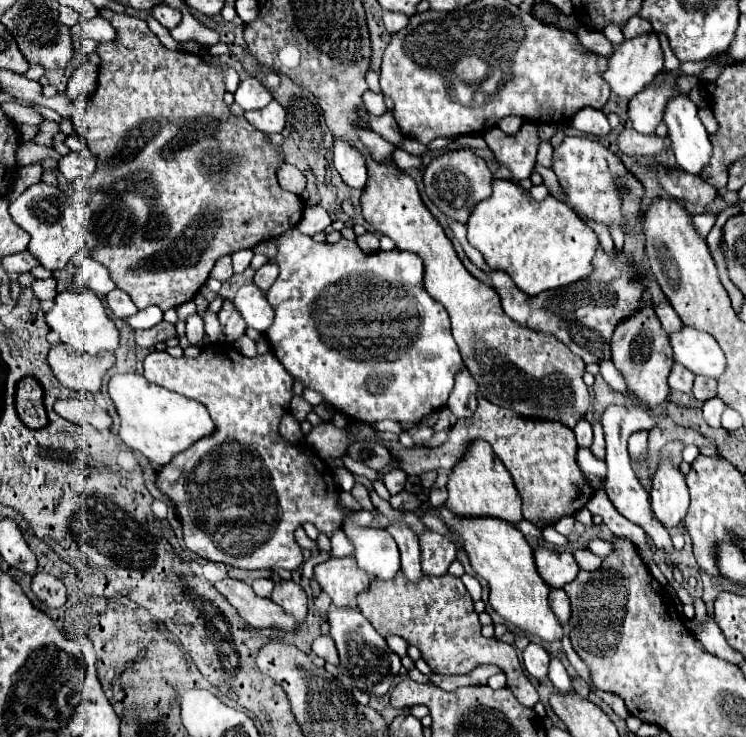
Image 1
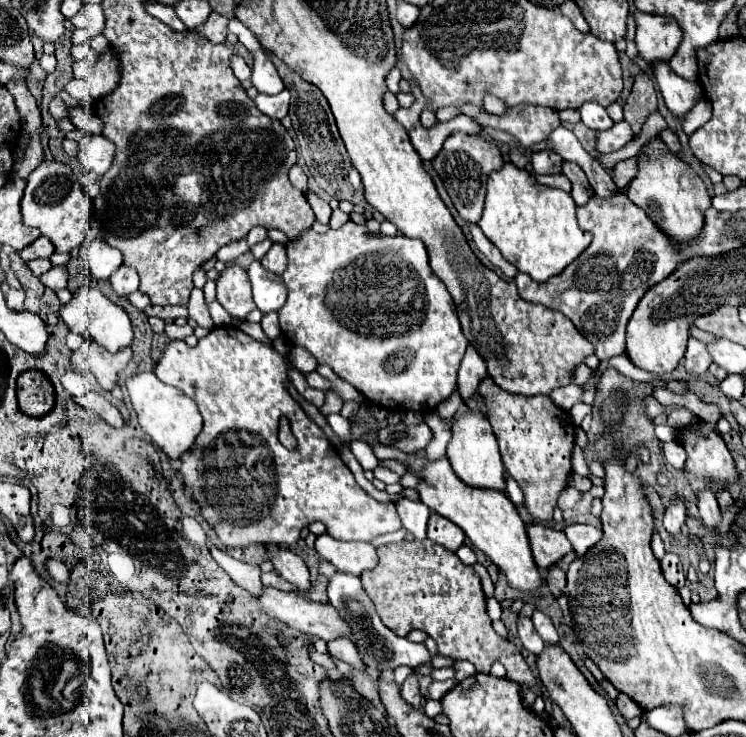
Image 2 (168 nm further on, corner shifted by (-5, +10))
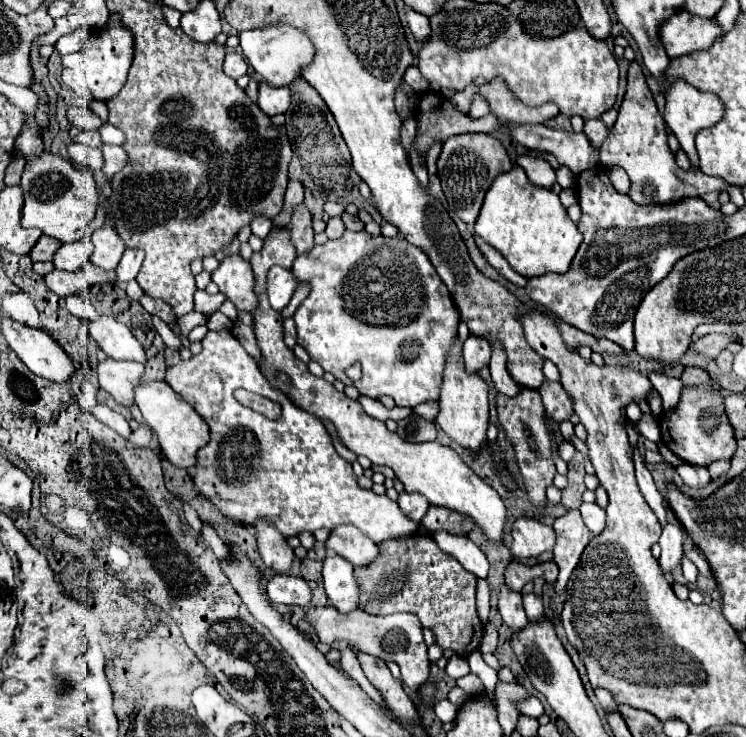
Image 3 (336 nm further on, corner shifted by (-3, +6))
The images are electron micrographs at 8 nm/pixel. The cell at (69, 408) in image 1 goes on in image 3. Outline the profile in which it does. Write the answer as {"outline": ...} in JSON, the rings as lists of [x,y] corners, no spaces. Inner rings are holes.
{"outline":[[[96,405],[96,407],[92,409],[92,415],[94,415],[98,421],[102,421],[104,425],[108,425],[110,429],[114,429],[118,435],[122,435],[122,437],[128,437],[128,435],[130,435],[130,425],[128,425],[128,421],[126,421],[120,413],[112,411],[110,407],[106,407],[106,405]]]}

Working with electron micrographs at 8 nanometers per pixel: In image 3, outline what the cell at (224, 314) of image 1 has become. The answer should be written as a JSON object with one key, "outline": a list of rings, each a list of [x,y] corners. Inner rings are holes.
{"outline":[[[240,255],[224,257],[220,267],[212,273],[212,281],[218,285],[220,293],[224,293],[226,299],[236,305],[238,311],[252,313],[258,307],[252,267]]]}

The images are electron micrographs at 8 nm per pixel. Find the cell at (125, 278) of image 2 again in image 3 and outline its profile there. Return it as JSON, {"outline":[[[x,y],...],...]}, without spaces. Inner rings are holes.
{"outline":[[[126,249],[122,255],[122,261],[116,267],[116,285],[126,287],[126,283],[138,275],[138,271],[142,267],[142,259],[144,259],[144,253],[134,251],[134,249]]]}

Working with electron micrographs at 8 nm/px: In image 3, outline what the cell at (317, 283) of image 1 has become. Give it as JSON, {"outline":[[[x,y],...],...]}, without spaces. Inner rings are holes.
{"outline":[[[346,229],[342,237],[328,239],[324,245],[314,245],[308,253],[298,255],[292,275],[298,285],[310,285],[310,293],[296,309],[294,321],[298,333],[296,343],[310,353],[312,361],[320,363],[324,371],[332,373],[344,385],[354,385],[360,395],[370,399],[392,397],[398,407],[410,409],[440,399],[448,353],[458,337],[460,315],[430,259],[416,245],[402,237],[372,237],[364,229]],[[354,363],[362,365],[362,377],[358,381],[346,375],[346,369]]]}

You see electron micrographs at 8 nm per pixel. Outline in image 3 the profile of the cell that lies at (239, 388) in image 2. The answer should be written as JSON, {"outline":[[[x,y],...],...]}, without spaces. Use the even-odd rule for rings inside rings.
{"outline":[[[228,329],[208,331],[202,339],[202,351],[198,355],[192,355],[188,361],[180,361],[166,369],[166,383],[184,401],[188,401],[210,427],[210,441],[196,455],[192,481],[196,485],[196,491],[212,501],[212,505],[230,521],[238,525],[256,525],[258,521],[268,521],[286,539],[302,531],[332,531],[340,525],[354,525],[376,545],[388,539],[408,537],[418,529],[414,521],[408,521],[400,513],[396,501],[388,499],[386,495],[376,495],[374,491],[358,487],[352,465],[336,453],[322,421],[316,415],[292,405],[292,401],[288,401],[288,397],[280,389],[274,389],[260,373],[254,359],[244,351],[240,341]],[[236,389],[246,389],[280,403],[282,417],[278,421],[270,421],[264,415],[244,407],[234,399]]]}

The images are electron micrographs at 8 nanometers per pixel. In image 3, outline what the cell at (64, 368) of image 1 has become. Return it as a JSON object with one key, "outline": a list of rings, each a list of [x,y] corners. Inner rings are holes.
{"outline":[[[104,359],[96,367],[100,387],[108,391],[120,405],[130,407],[134,403],[134,387],[140,383],[144,365],[136,361]]]}

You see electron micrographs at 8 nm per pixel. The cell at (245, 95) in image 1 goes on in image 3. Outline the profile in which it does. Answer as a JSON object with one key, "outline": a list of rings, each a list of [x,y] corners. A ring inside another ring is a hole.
{"outline":[[[270,25],[264,29],[252,29],[240,33],[240,47],[244,51],[244,57],[260,77],[260,81],[272,85],[272,87],[284,87],[292,79],[300,77],[300,69],[312,61],[312,43],[304,33],[298,29],[292,29],[288,25]]]}

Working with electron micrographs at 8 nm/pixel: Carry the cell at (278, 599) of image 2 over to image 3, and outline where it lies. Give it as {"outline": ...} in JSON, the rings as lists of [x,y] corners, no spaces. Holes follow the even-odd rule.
{"outline":[[[326,605],[326,607],[306,609],[302,621],[316,633],[320,643],[342,645],[342,647],[348,645],[348,647],[364,651],[372,657],[398,663],[398,667],[402,671],[402,685],[408,693],[418,693],[418,689],[428,679],[430,661],[428,661],[428,655],[426,655],[424,639],[422,639],[422,627],[416,621],[416,617],[410,615],[410,613],[396,613],[396,615],[376,617],[376,615],[370,615],[362,609],[356,609],[348,615],[342,615],[334,607]]]}

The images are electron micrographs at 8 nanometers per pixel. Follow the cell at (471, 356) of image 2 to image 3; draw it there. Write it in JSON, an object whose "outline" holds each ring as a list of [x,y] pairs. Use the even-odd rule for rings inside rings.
{"outline":[[[468,337],[464,343],[464,367],[468,373],[478,373],[482,367],[490,363],[492,349],[486,341],[480,341],[478,337]]]}

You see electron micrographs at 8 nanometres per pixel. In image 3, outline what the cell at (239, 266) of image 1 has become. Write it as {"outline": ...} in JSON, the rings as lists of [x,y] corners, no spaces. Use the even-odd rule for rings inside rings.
{"outline":[[[256,217],[256,221],[252,221],[252,233],[256,235],[256,237],[260,237],[260,239],[266,239],[268,237],[268,233],[272,231],[272,221],[270,219],[266,219],[266,217]]]}

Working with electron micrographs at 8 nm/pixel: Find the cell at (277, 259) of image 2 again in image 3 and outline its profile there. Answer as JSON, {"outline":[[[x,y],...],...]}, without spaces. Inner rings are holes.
{"outline":[[[272,229],[272,233],[264,239],[264,247],[260,253],[252,255],[252,269],[256,277],[256,295],[258,295],[258,307],[254,311],[254,333],[258,347],[262,349],[262,373],[270,381],[272,387],[282,389],[288,399],[302,407],[308,413],[314,413],[320,419],[330,419],[338,431],[340,441],[354,451],[358,457],[368,457],[372,465],[388,465],[394,469],[396,477],[402,481],[404,489],[408,493],[420,493],[428,499],[434,507],[446,507],[450,511],[456,511],[464,517],[470,517],[476,527],[480,527],[484,539],[488,543],[500,545],[504,539],[504,525],[506,525],[506,505],[500,499],[500,495],[486,485],[450,447],[444,447],[436,441],[432,443],[406,443],[396,433],[390,433],[386,425],[370,415],[364,413],[362,405],[358,401],[348,399],[342,391],[336,391],[332,383],[324,381],[322,377],[314,377],[308,371],[308,365],[298,361],[294,353],[284,345],[282,341],[282,319],[280,313],[270,309],[268,299],[264,297],[264,277],[272,265],[280,265],[284,269],[292,267],[292,261],[296,259],[296,249],[292,249],[288,241],[286,229]],[[274,371],[282,371],[288,375],[290,383],[280,383],[274,377]]]}

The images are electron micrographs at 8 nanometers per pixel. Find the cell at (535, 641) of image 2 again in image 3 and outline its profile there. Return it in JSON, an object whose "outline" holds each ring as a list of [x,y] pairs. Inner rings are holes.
{"outline":[[[502,587],[500,601],[498,601],[498,611],[500,611],[504,623],[510,629],[516,629],[516,633],[522,631],[528,625],[528,619],[526,619],[526,613],[524,613],[524,607],[522,607],[522,595],[520,593],[512,593],[506,587]]]}

